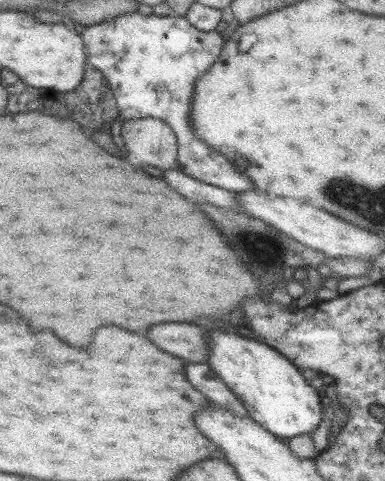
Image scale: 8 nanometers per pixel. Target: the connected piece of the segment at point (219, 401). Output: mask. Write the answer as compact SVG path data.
M207 363L187 364L187 382L211 403L219 405L238 417L248 417L246 407L237 400L228 386L207 366Z

